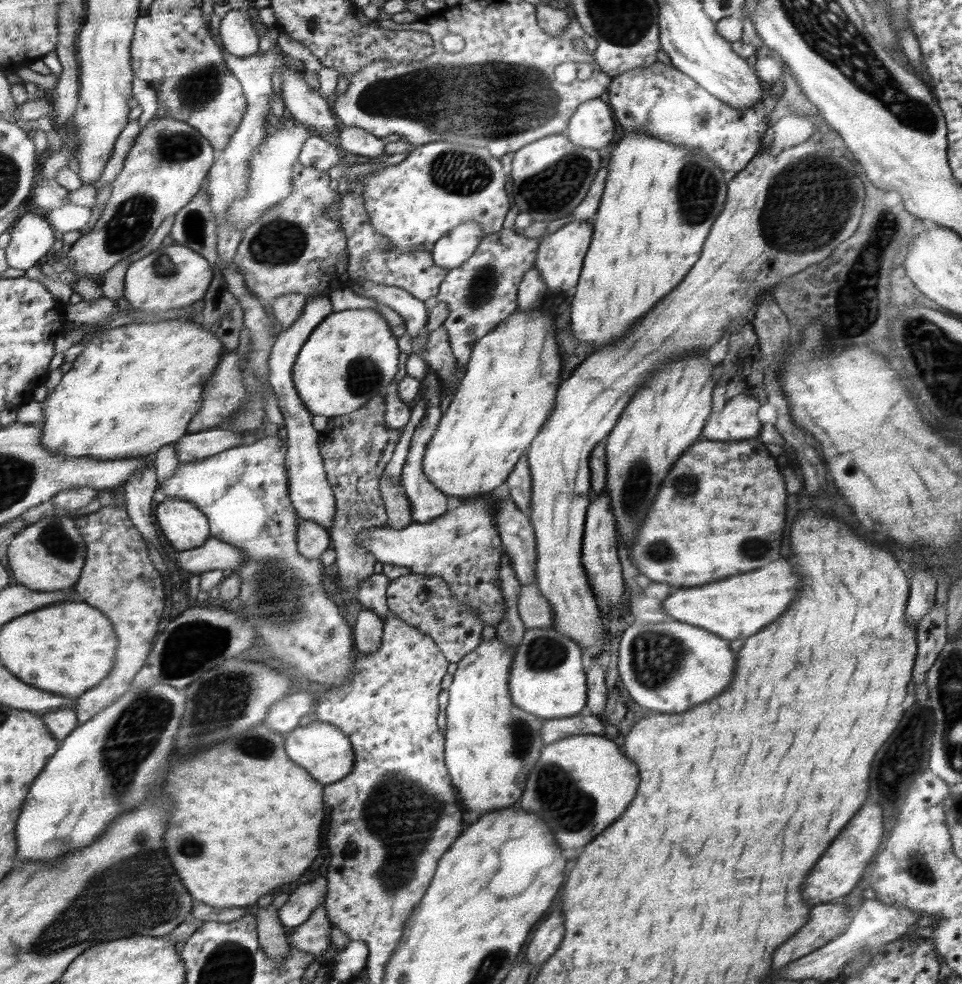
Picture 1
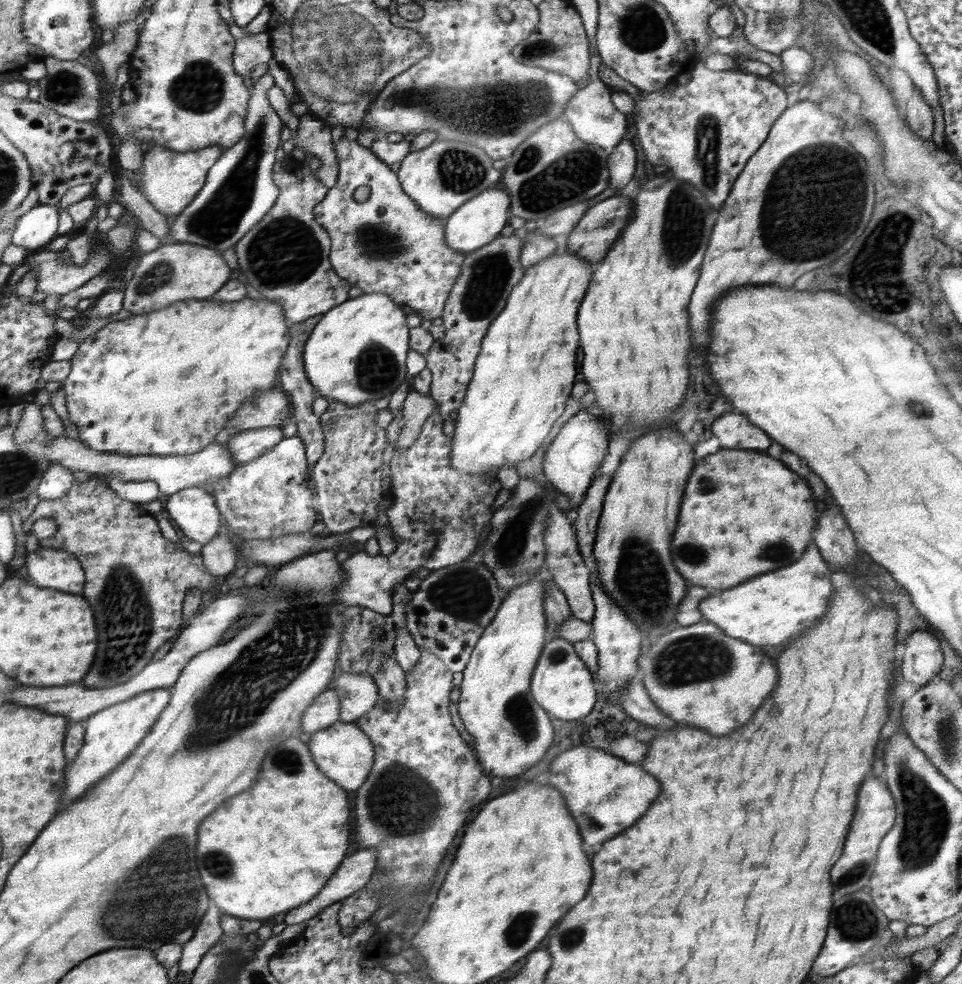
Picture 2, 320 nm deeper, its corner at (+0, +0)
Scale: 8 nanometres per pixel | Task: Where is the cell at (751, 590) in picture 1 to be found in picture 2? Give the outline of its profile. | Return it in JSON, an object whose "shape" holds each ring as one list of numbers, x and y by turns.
{"shape":[[812,544,806,550,806,556,802,556,802,560,797,560,782,570,768,572,766,576,748,580,746,584,740,584,736,588,724,590,718,596,705,598,702,604,699,604,699,609,704,616,703,620,714,622,720,628,726,628,728,636,744,638,748,644,758,644,758,646,764,646,766,642,772,646,788,644,790,640,794,640,792,636,802,634,804,630,816,624,802,620,822,618,826,614,828,600,833,596,830,574,832,572,822,560,818,548]]}

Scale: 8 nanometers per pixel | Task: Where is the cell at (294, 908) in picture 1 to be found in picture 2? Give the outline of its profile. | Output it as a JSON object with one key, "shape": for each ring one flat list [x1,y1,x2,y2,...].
{"shape":[[362,847,356,854,348,856,342,862,338,872,328,880,328,884,320,890,316,898,302,904,300,908,294,908,286,915,284,922,288,926,300,924,320,914,324,908,344,901,346,897,363,888,370,880,375,868,377,868,377,850,372,847]]}

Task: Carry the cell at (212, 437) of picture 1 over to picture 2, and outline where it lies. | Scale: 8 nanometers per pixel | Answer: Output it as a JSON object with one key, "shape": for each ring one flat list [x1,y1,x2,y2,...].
{"shape":[[265,427,240,431,223,446,229,449,238,465,252,462,254,458,268,452,284,438,278,427]]}

